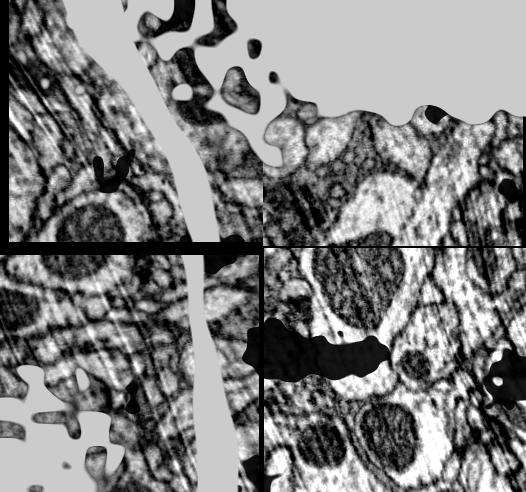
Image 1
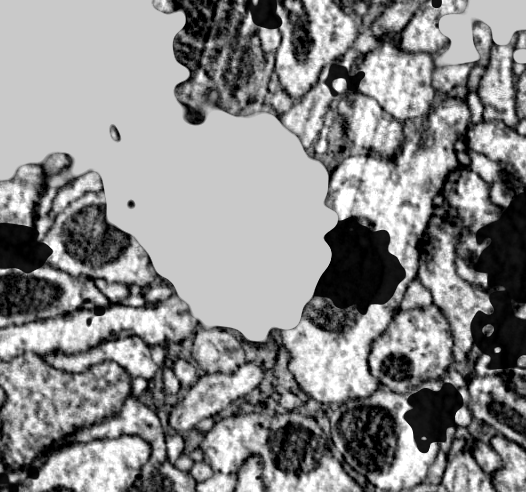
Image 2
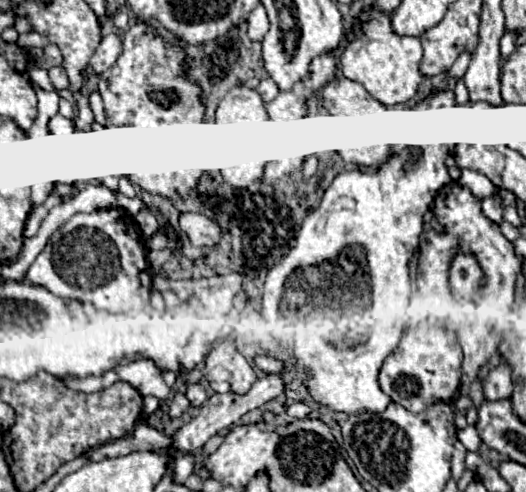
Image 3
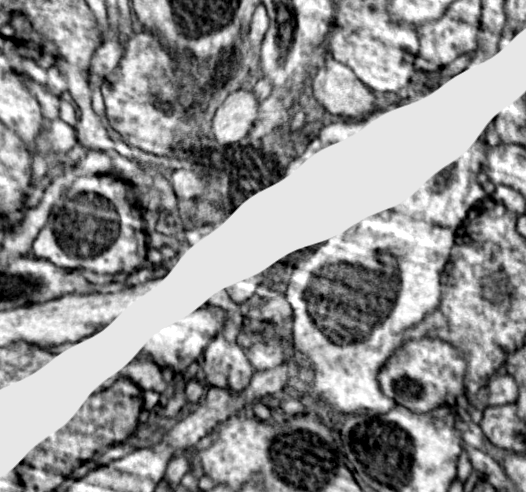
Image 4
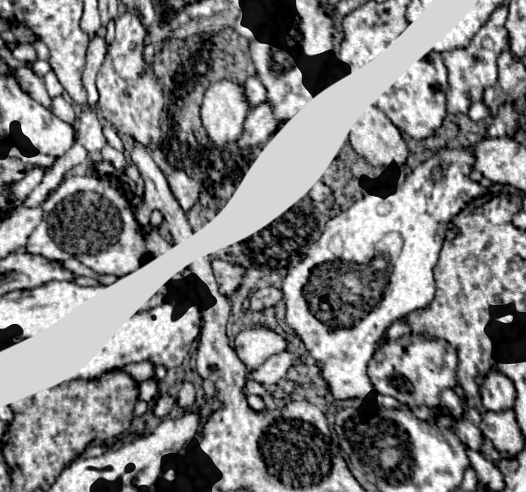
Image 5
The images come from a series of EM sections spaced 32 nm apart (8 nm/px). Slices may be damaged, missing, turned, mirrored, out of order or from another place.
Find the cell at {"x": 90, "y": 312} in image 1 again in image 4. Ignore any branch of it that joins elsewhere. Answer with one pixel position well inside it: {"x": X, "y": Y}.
{"x": 96, "y": 279}

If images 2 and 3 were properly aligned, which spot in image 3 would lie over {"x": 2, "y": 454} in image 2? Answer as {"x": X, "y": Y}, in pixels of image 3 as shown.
{"x": 14, "y": 475}

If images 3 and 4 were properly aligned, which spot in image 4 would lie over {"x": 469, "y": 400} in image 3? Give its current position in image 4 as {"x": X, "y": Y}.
{"x": 477, "y": 403}

